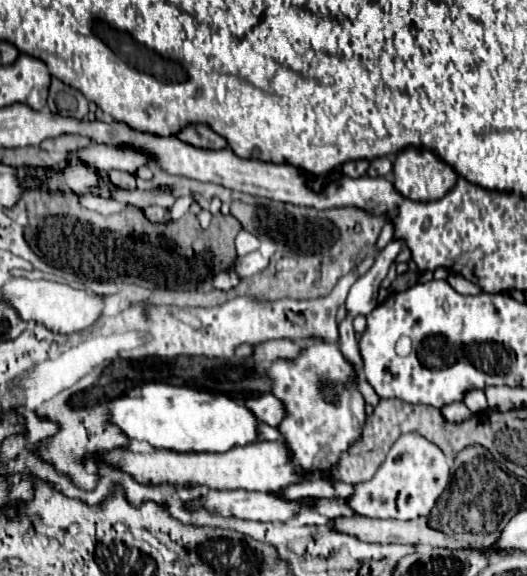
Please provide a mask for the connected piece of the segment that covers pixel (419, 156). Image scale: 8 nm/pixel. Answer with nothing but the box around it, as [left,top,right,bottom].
[393,148,455,200]

